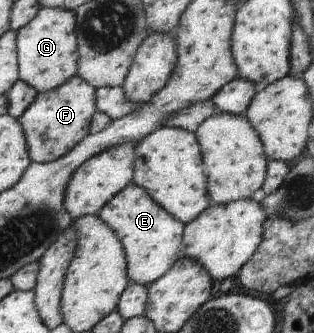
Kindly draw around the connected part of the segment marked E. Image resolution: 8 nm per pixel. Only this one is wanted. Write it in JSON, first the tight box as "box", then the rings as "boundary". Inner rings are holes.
{"box":[98,183,186,287],"boundary":[[[132,183],[125,191],[117,194],[98,216],[116,233],[124,246],[131,282],[149,287],[166,276],[184,257],[186,225],[162,208],[141,186]]]}

